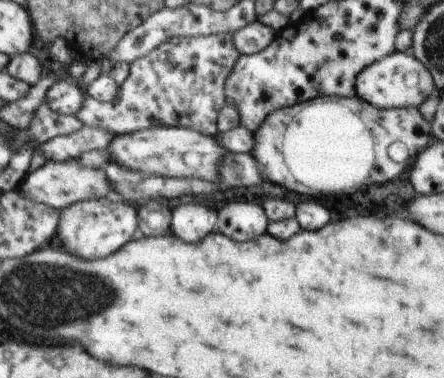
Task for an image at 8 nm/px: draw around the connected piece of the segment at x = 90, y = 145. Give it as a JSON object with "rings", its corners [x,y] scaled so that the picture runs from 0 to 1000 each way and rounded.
{"rings":[[[189,331],[187,339],[158,360],[137,368],[115,368],[86,389],[106,423],[167,426],[180,421],[194,402],[230,394],[239,397],[241,384],[259,365],[239,341]]]}

